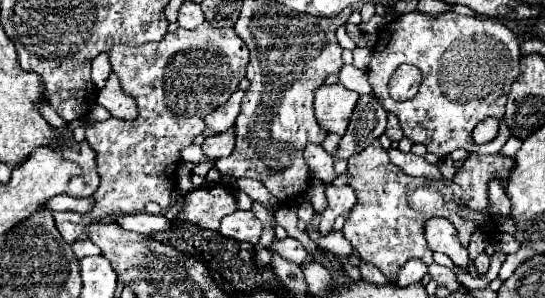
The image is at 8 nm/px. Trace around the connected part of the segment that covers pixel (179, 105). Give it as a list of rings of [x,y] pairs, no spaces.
[[[208,22],[194,30],[178,28],[176,32],[168,32],[160,42],[146,42],[142,46],[114,46],[110,50],[110,62],[114,74],[120,78],[120,86],[128,96],[134,96],[138,104],[136,120],[106,120],[92,122],[88,120],[86,140],[96,150],[96,164],[100,174],[100,186],[94,192],[94,206],[90,212],[54,212],[54,222],[58,232],[68,244],[74,244],[90,222],[98,222],[108,214],[134,214],[144,212],[148,202],[160,204],[164,210],[172,202],[172,192],[168,192],[168,182],[174,184],[176,170],[180,168],[180,150],[190,146],[198,134],[206,130],[204,116],[222,106],[238,88],[240,80],[246,76],[248,66],[248,48],[236,36],[232,28],[214,28]]]

